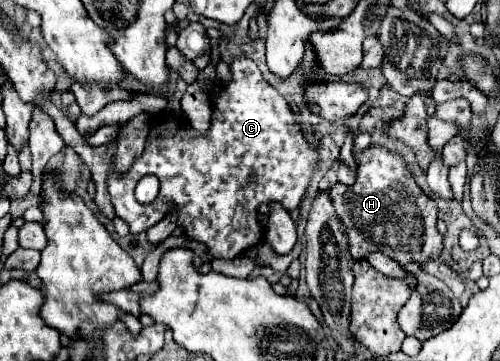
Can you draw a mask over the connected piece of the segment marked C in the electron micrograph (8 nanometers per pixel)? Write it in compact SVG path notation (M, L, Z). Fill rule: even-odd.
M240 54L230 64L230 82L212 96L210 130L206 134L196 132L188 122L176 114L160 112L150 118L150 132L144 152L132 162L130 170L118 172L114 166L108 172L108 192L116 216L122 218L132 234L144 232L160 222L172 210L178 212L178 226L190 240L198 240L206 246L206 258L234 260L252 246L256 248L264 240L264 226L258 220L258 206L264 202L280 202L284 208L298 208L306 188L310 186L314 168L318 166L318 150L304 138L300 126L294 120L290 104L274 90L260 74L254 60ZM142 176L156 176L160 180L160 192L152 204L140 204L134 196L134 188Z

